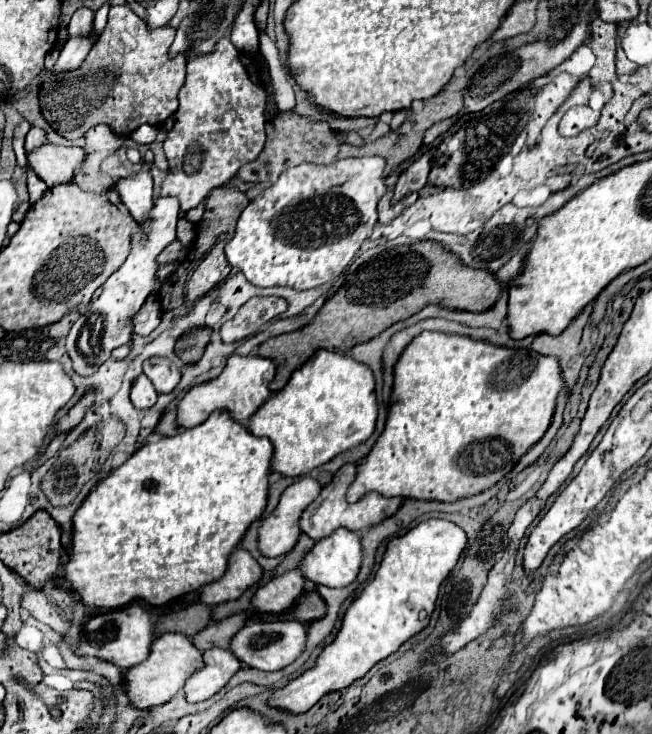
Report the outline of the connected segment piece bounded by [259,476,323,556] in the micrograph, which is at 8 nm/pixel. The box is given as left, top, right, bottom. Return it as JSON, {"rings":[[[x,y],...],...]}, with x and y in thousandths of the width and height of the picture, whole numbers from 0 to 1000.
{"rings":[[[468,649],[452,654],[431,673],[428,689],[397,719],[397,749],[406,757],[434,757],[452,747],[462,730],[462,700],[492,673],[492,668],[495,662],[483,651]]]}

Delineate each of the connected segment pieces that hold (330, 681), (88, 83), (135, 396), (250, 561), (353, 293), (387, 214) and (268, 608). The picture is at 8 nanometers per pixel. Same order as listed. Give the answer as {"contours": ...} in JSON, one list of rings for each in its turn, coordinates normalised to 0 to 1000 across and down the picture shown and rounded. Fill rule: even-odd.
{"contours":[[[[676,706],[649,708],[624,728],[600,733],[575,787],[535,826],[517,869],[495,883],[477,913],[425,940],[413,959],[452,973],[468,970],[495,946],[523,940],[541,926],[557,924],[581,899],[594,896],[618,875],[640,866],[658,850],[673,798],[698,774],[713,744],[716,728],[701,714]]],[[[195,5],[189,8],[170,8],[167,14],[167,30],[152,49],[152,54],[143,60],[137,76],[130,79],[127,90],[115,98],[103,98],[103,104],[90,104],[90,109],[72,109],[63,112],[63,150],[69,163],[100,188],[118,191],[133,180],[133,174],[158,166],[167,169],[170,177],[198,185],[207,174],[216,169],[250,169],[268,150],[271,150],[271,128],[278,117],[284,114],[284,90],[287,76],[284,71],[275,71],[271,76],[259,76],[259,65],[268,52],[265,35],[247,35],[238,41],[229,41],[225,30],[216,27]]],[[[213,512],[207,520],[204,520],[204,529],[201,529],[201,548],[210,559],[225,559],[225,556],[235,556],[238,548],[241,548],[241,534],[235,529],[235,523],[225,518],[225,512]]],[[[360,747],[357,757],[351,757],[351,774],[342,787],[317,796],[308,804],[308,817],[321,826],[363,817],[382,798],[400,790],[400,771],[376,747]]],[[[652,327],[652,330],[637,330],[637,332],[627,332],[627,335],[609,335],[609,338],[600,338],[600,341],[569,351],[566,357],[551,362],[544,373],[532,376],[529,387],[498,411],[492,425],[468,447],[462,447],[456,452],[443,452],[443,455],[413,460],[410,466],[403,466],[397,471],[397,482],[406,485],[406,488],[419,488],[422,496],[425,496],[425,512],[416,520],[416,531],[425,534],[443,520],[446,510],[456,501],[462,501],[462,493],[471,493],[489,474],[502,474],[502,477],[514,477],[514,480],[532,480],[541,471],[557,469],[557,466],[581,458],[600,441],[633,431],[637,425],[649,422],[655,414],[670,414],[670,417],[692,420],[692,422],[744,425],[744,422],[756,420],[765,406],[768,406],[768,384],[759,379],[759,373],[753,373],[750,368],[725,368],[725,365],[713,362],[704,354],[701,346],[683,341],[673,330]]],[[[597,262],[590,267],[590,272],[584,272],[584,278],[581,278],[581,302],[584,305],[597,305],[603,297],[609,297],[618,289],[618,283],[627,281],[624,270],[618,275],[612,275],[609,281],[600,281],[600,267],[603,267],[603,262]]],[[[459,774],[425,785],[391,807],[388,828],[397,834],[434,834],[468,807],[468,796],[471,787]]]]}

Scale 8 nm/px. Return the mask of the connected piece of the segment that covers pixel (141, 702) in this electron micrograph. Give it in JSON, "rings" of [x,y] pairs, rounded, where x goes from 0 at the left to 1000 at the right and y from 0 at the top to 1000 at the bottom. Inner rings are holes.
{"rings":[[[259,861],[247,864],[238,877],[232,880],[232,891],[222,902],[192,913],[195,921],[195,946],[201,948],[201,956],[210,965],[229,965],[244,962],[256,956],[262,948],[268,948],[287,929],[287,921],[305,916],[311,910],[311,888],[296,877],[293,866]]]}

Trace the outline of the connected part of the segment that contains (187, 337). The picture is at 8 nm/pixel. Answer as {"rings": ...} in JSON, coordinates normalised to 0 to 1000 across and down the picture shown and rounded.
{"rings":[[[299,447],[299,450],[284,452],[271,463],[271,471],[268,471],[271,485],[284,496],[299,496],[311,485],[311,480],[314,480],[314,474],[317,474],[317,469],[324,463],[324,455],[327,455],[324,447]]]}

